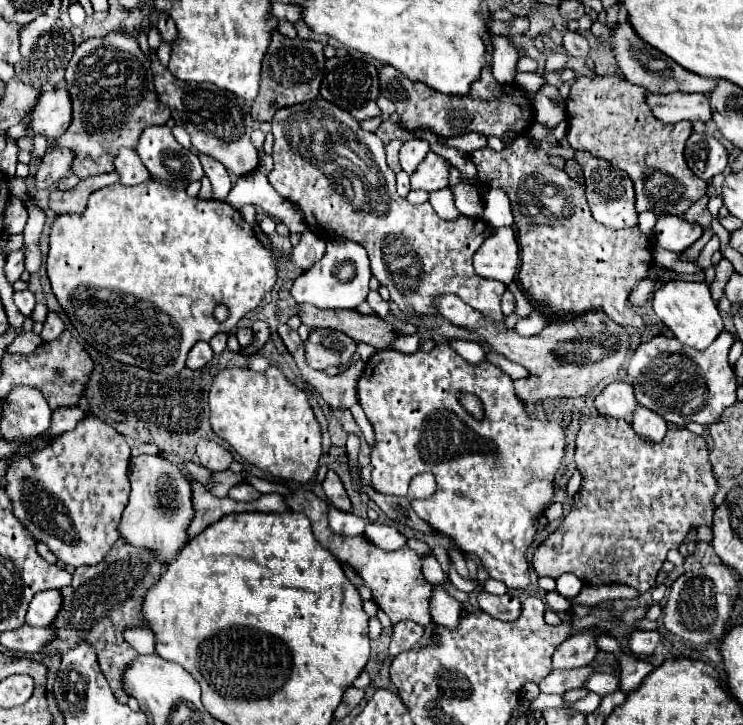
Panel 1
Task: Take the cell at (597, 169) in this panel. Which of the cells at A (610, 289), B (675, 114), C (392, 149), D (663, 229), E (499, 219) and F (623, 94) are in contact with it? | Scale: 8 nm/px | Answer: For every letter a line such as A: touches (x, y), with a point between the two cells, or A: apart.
A: touches (596, 219)
B: apart
C: apart
D: apart
E: apart
F: touches (619, 169)

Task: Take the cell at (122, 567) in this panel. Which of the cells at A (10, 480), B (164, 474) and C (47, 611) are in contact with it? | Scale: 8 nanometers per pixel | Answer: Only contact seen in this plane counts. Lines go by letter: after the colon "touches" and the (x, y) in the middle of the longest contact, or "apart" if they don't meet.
A: touches (101, 560)
B: touches (143, 548)
C: touches (60, 606)

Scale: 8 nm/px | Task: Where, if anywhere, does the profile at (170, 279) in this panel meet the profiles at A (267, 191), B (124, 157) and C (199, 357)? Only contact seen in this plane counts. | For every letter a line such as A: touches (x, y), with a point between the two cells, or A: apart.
A: touches (231, 205)
B: touches (135, 184)
C: touches (191, 348)

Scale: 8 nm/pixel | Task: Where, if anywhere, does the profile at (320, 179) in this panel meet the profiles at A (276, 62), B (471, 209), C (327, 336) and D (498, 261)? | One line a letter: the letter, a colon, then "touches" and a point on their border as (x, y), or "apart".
A: touches (293, 105)
B: touches (470, 216)
C: apart
D: touches (473, 266)

